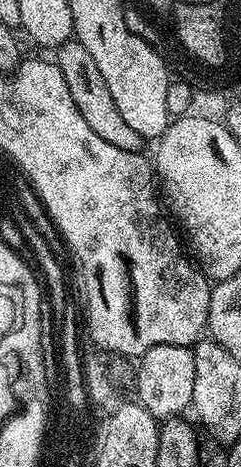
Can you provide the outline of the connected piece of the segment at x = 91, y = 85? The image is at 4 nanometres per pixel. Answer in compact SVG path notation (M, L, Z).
M75 40L64 42L55 50L55 61L59 72L63 72L63 80L67 80L67 88L71 91L71 100L75 100L75 108L79 108L79 116L87 120L91 132L97 133L102 140L107 140L107 144L114 148L123 148L123 152L138 152L142 149L143 139L139 132L134 132L119 113L119 107L115 105L115 99L111 96L111 91L107 89L107 80L99 73L99 68L95 65L95 60L91 60L91 52L83 48Z

